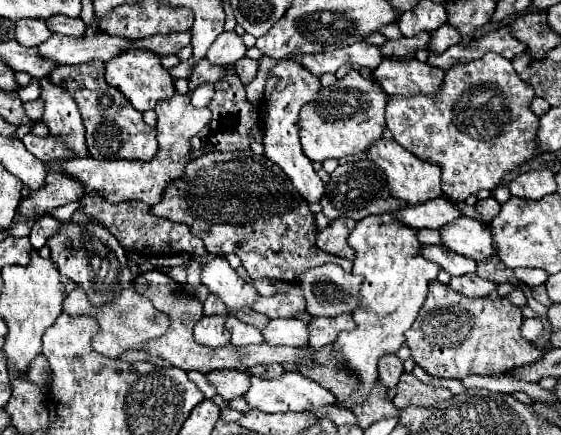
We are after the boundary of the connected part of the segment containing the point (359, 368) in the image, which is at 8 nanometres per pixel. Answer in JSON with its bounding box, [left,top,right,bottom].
[335,214,441,408]

